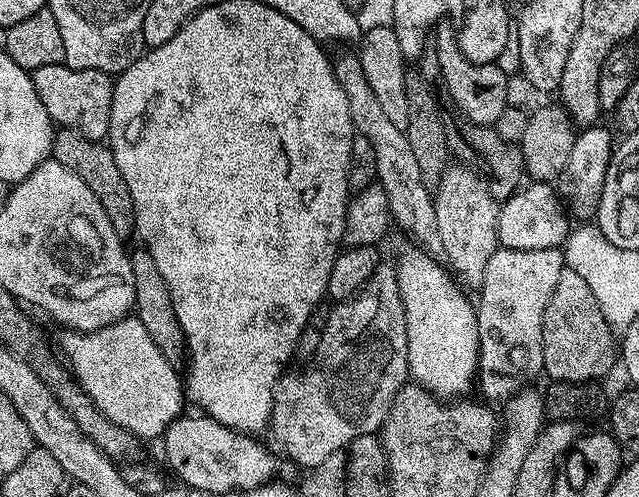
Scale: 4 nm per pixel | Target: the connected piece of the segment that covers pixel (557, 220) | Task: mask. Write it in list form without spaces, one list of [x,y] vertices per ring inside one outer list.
[[[535,181],[501,203],[497,222],[499,245],[524,251],[560,248],[570,233],[568,222],[570,218],[559,191],[547,181]]]

